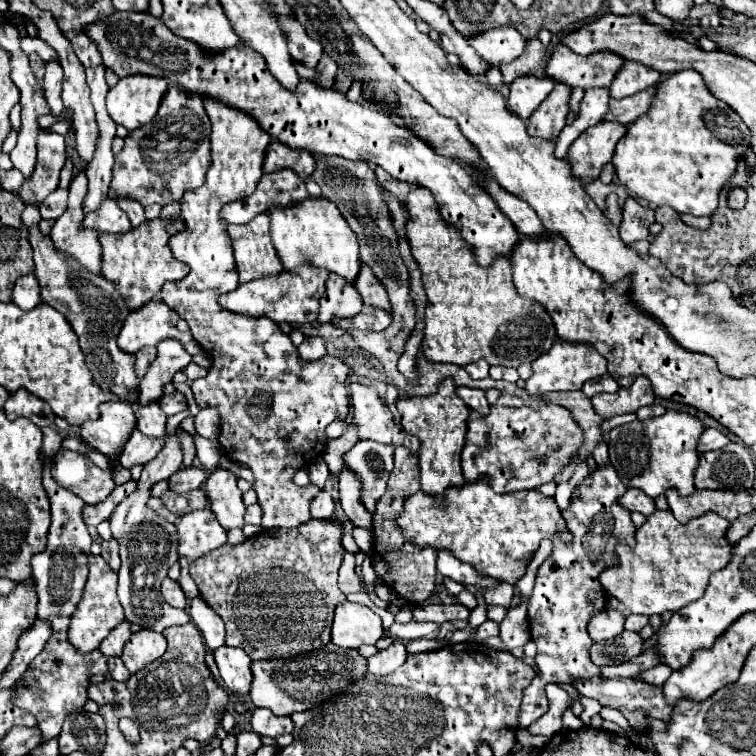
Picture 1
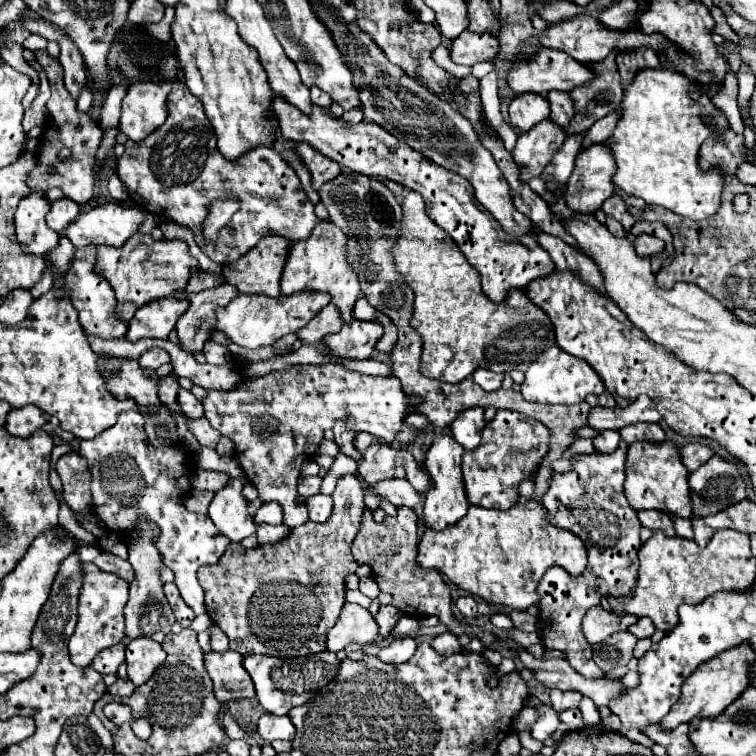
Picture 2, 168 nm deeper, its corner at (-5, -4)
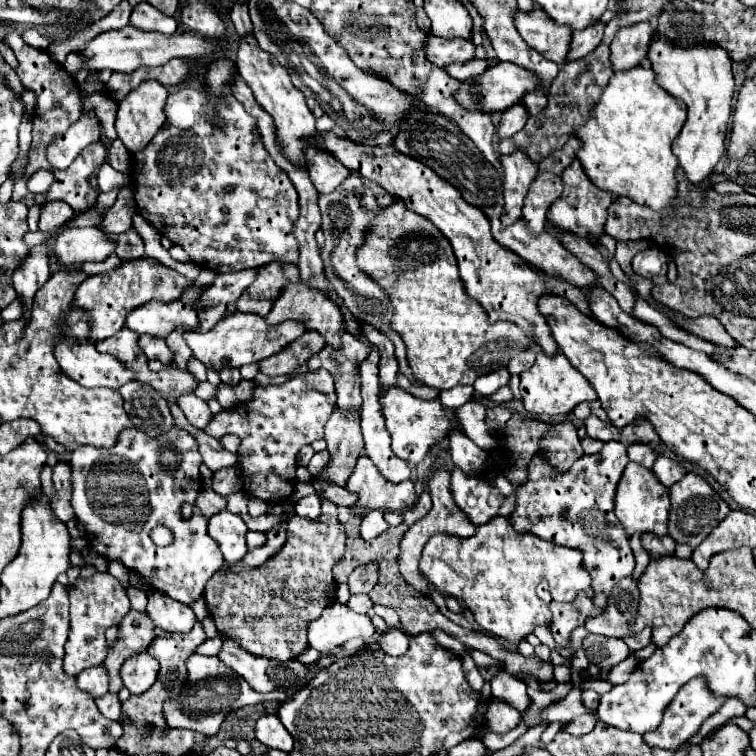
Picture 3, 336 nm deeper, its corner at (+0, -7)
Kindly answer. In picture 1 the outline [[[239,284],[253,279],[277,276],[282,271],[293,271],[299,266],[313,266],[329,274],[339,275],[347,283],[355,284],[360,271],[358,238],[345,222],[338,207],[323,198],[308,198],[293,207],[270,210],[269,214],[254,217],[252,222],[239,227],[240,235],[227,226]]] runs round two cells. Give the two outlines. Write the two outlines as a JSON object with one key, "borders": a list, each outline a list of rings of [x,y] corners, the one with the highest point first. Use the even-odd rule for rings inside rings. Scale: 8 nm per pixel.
{"borders":[[[[308,198],[293,207],[272,208],[269,216],[271,241],[284,271],[313,266],[355,284],[361,266],[358,238],[334,203],[323,198]]],[[[269,214],[258,215],[249,224],[239,227],[240,235],[236,237],[233,227],[226,227],[232,244],[239,284],[282,273],[280,258],[271,241],[270,227]]]]}

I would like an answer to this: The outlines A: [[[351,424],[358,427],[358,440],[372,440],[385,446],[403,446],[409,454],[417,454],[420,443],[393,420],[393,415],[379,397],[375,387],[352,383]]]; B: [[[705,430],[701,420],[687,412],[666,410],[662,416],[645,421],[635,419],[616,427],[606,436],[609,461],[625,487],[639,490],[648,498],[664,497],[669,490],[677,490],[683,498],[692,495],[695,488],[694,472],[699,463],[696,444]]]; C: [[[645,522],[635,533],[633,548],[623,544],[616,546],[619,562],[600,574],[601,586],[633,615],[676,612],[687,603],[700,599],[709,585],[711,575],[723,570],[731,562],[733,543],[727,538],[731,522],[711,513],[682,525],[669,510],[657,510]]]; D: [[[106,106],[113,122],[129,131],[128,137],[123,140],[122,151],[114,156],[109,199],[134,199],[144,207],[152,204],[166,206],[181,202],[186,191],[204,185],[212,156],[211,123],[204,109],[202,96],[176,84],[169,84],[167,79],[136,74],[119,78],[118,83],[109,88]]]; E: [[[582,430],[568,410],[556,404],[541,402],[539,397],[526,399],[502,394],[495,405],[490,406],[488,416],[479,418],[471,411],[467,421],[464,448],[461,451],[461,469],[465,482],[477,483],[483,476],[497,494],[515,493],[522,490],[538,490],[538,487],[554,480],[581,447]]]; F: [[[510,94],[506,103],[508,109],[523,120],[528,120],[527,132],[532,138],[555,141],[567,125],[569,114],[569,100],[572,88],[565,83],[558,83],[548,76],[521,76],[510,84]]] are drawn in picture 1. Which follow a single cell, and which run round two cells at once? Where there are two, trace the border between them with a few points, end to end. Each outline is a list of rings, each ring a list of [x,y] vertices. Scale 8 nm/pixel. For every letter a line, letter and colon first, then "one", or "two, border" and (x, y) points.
A: one
B: one
C: one
D: two, border (169, 84), (155, 117), (129, 132)
E: one
F: two, border (555, 82), (551, 92), (526, 119)

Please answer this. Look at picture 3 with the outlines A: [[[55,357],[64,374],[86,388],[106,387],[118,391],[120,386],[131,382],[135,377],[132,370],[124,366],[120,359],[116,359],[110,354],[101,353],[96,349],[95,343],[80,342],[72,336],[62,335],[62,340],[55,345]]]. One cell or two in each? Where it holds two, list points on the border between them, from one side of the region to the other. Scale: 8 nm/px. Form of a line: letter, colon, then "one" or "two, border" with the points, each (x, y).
A: one

